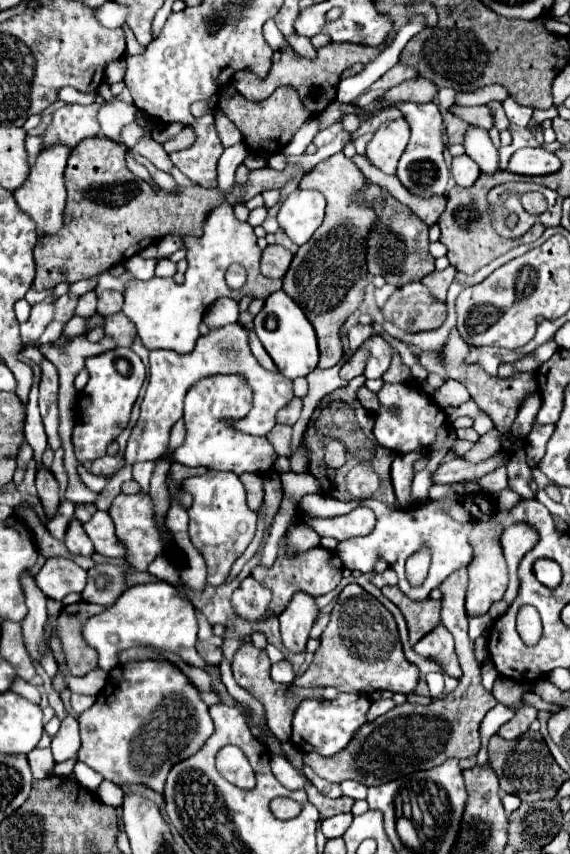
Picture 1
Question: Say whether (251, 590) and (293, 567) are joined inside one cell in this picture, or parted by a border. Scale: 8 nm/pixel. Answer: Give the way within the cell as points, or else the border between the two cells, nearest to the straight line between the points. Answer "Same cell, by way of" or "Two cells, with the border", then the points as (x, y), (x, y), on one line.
Two cells, with the border (251, 575), (260, 584), (266, 586), (272, 595), (268, 610), (265, 611), (260, 620)

